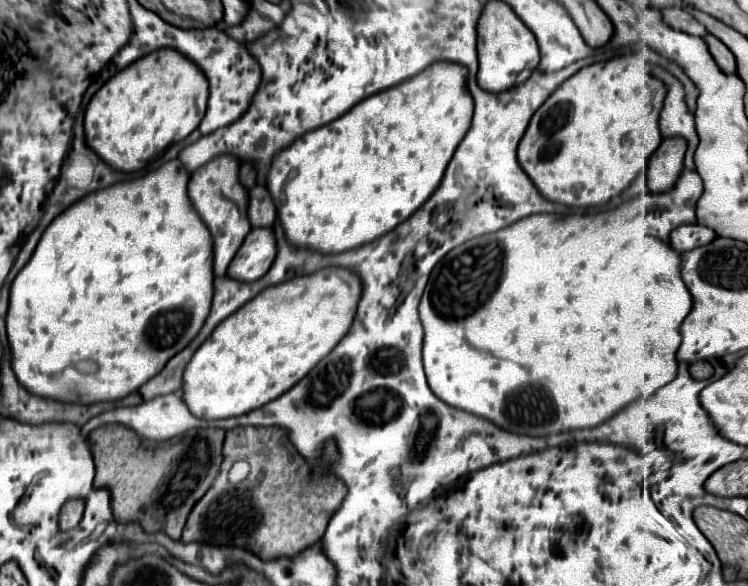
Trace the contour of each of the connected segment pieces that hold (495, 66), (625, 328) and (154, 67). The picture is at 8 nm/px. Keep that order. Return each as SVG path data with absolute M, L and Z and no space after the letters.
M488 1L482 9L482 15L476 23L478 33L478 85L484 91L500 93L506 91L530 77L530 73L538 67L540 53L538 43L532 31L516 17L512 7L504 1Z
M610 211L594 215L566 215L566 219L562 215L546 215L546 213L524 217L510 227L474 237L458 245L444 257L444 261L440 261L432 269L430 281L420 301L420 321L424 327L424 351L422 351L424 371L428 385L436 397L440 397L444 403L452 407L490 419L492 423L500 425L506 431L546 437L568 429L596 427L606 419L610 419L624 405L638 399L642 395L642 387L646 385L646 381L648 395L652 395L656 387L662 387L670 383L672 377L676 377L678 371L676 351L682 343L680 323L692 309L692 295L680 277L682 253L676 253L672 245L660 241L658 237L646 237L644 233L628 237L626 233L618 233L622 221L616 217L608 219L608 213Z
M168 47L168 49L156 49L156 53L148 53L148 55L140 57L140 61L134 61L132 65L124 67L122 71L118 71L118 73L92 97L92 101L90 101L88 107L86 107L86 117L84 117L86 143L88 143L108 165L112 165L114 169L118 169L118 171L138 171L138 169L142 169L142 167L146 165L148 159L160 155L168 145L186 139L186 137L200 125L200 121L202 121L202 117L204 117L204 113L206 113L206 101L208 101L208 79L204 77L204 73L200 73L200 67L198 67L194 61L188 61L188 57L176 53L176 49L170 49L170 47Z

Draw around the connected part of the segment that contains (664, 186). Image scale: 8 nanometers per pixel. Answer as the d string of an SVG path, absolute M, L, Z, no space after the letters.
M666 137L660 143L660 149L652 153L648 165L644 167L648 191L664 193L672 189L672 183L680 177L684 169L686 141L684 137Z

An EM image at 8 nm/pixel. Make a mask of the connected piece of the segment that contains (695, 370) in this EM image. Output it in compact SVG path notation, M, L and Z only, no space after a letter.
M696 361L690 365L690 375L696 379L708 379L712 373L714 373L714 369L708 361Z

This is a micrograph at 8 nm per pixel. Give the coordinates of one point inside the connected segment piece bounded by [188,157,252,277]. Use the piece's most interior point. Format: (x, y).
(221, 200)

